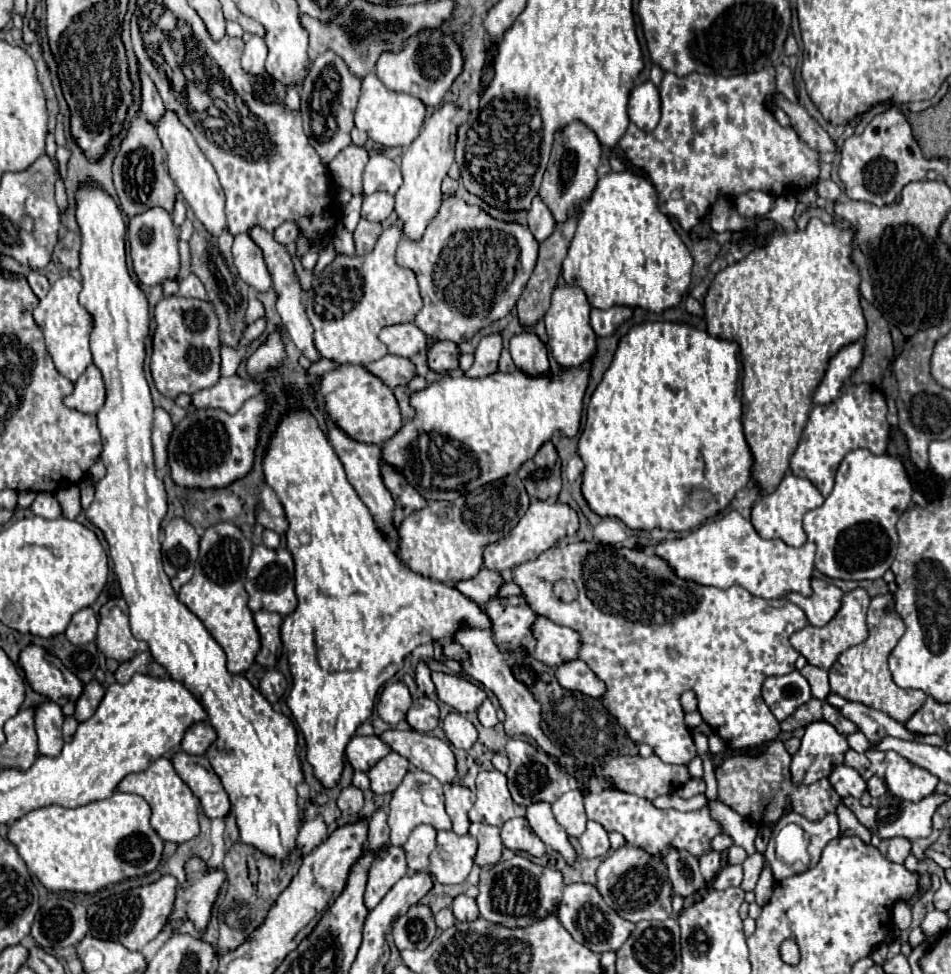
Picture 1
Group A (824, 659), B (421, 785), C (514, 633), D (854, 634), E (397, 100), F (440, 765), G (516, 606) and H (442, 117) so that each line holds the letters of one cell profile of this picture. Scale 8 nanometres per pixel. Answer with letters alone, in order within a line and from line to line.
A D
B
C G
E
F
H

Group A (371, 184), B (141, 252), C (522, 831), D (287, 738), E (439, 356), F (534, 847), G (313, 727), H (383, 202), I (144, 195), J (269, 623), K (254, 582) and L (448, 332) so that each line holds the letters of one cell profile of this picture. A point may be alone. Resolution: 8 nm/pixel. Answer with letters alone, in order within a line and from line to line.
A
B
C F
D
E
G
H
I
J
K
L

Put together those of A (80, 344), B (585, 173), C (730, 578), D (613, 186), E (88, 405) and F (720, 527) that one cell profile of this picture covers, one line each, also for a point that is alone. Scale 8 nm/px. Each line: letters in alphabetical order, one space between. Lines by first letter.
A
B
C F
D
E

